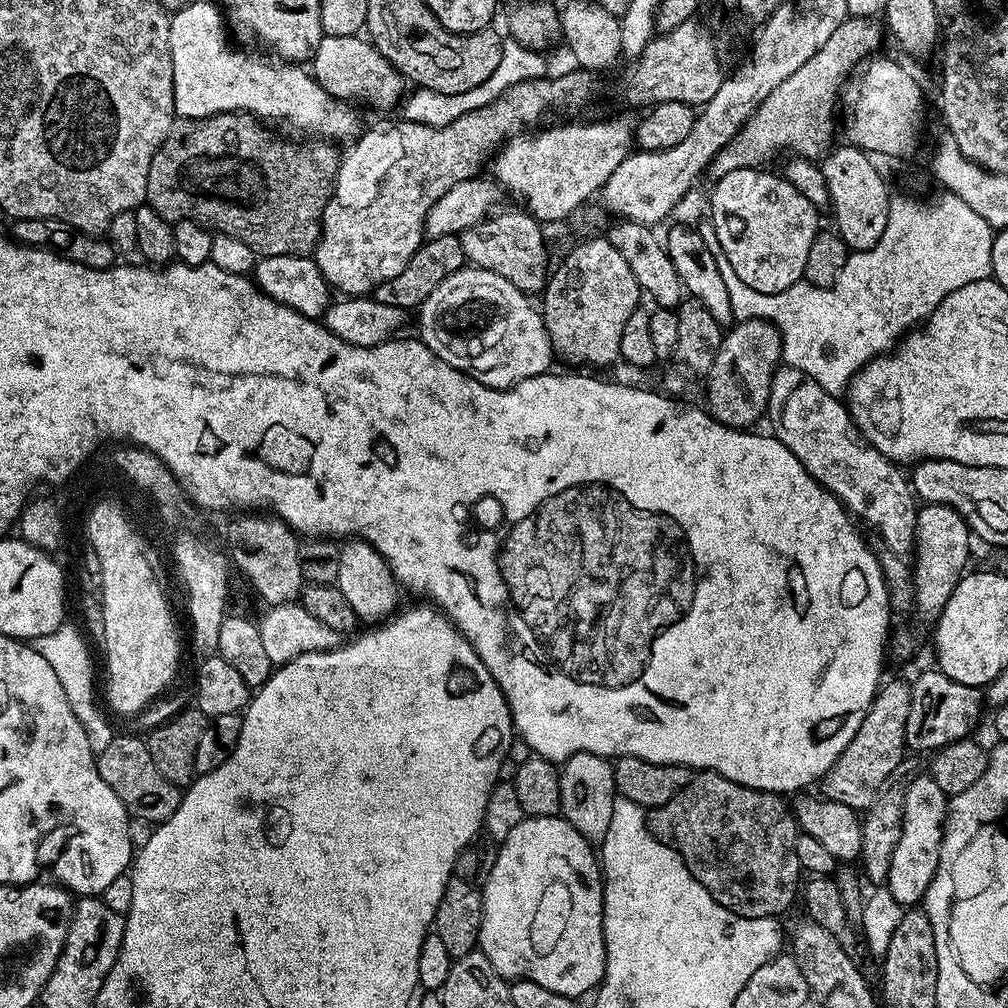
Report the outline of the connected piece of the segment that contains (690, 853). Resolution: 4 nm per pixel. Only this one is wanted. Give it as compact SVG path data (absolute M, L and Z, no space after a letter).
M700 770L670 802L658 806L660 810L660 837L686 862L690 874L706 886L706 890L723 908L729 908L739 916L762 918L779 917L792 903L797 903L801 887L802 869L796 853L798 825L793 809L783 795L763 792L750 786L742 786L717 772Z

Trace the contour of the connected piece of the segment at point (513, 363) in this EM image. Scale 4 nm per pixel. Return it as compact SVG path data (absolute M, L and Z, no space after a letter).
M475 266L463 267L449 271L448 276L426 298L426 302L420 305L419 339L448 365L491 388L511 388L526 378L549 371L553 367L554 349L541 313L535 305L532 306L527 293L518 290L509 279L493 271Z

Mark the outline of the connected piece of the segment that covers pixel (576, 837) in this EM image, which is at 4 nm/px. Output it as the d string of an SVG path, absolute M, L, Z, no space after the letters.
M563 815L554 816L525 816L504 840L499 841L496 850L496 861L490 874L482 885L484 905L482 906L482 922L480 923L479 951L486 954L490 966L503 976L505 981L529 980L538 982L538 986L546 986L546 990L554 990L554 994L566 994L573 998L584 998L584 995L599 988L606 970L606 942L604 941L604 878L602 864L598 852L594 849L593 841L588 840L575 829Z

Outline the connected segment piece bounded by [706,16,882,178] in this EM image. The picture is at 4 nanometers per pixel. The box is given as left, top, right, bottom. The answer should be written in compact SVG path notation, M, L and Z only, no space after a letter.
M849 16L843 28L830 34L818 54L810 57L795 74L790 74L790 78L782 82L782 86L778 86L778 90L773 90L760 103L752 116L741 125L740 132L712 159L706 169L707 175L719 178L730 174L730 170L735 168L754 168L779 152L819 161L833 147L832 115L835 112L837 115L842 89L854 72L852 67L867 61L877 51L875 48L880 44L880 28L882 32L879 19Z

